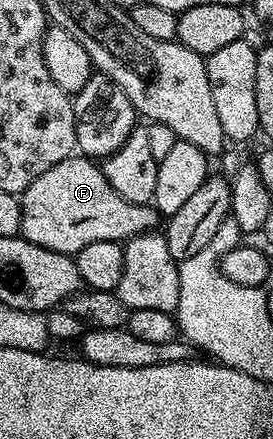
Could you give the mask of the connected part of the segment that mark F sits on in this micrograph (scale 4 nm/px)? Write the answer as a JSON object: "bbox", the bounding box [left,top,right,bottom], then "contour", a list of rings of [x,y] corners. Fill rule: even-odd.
{"bbox":[20,155,159,255],"contour":[[[84,155],[68,157],[55,163],[51,171],[43,171],[43,175],[35,178],[24,193],[20,194],[20,199],[23,211],[20,236],[39,247],[60,253],[76,255],[80,249],[87,247],[87,243],[103,243],[104,241],[124,243],[131,237],[139,236],[140,233],[147,233],[158,228],[159,214],[152,204],[140,205],[123,199],[123,195],[119,195],[119,191],[115,191],[115,187],[107,183],[104,168],[96,160]]]}

